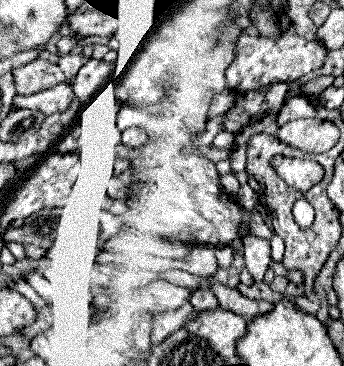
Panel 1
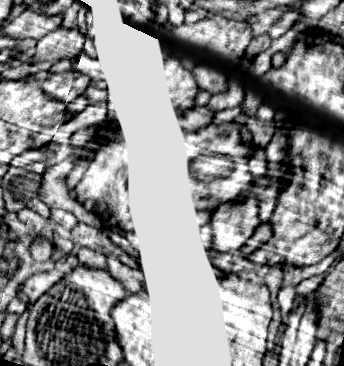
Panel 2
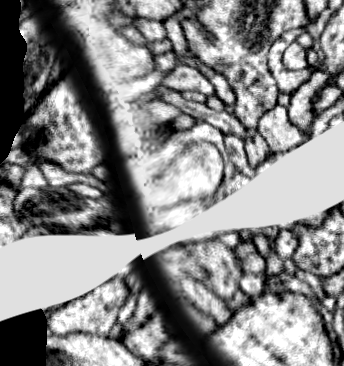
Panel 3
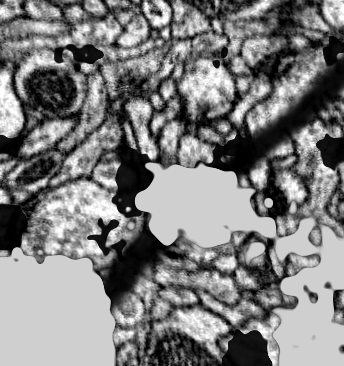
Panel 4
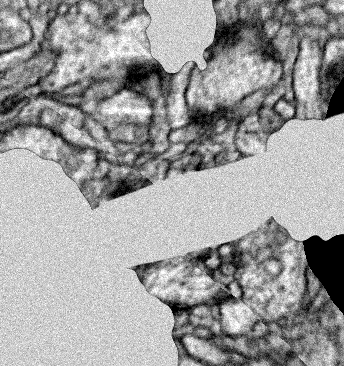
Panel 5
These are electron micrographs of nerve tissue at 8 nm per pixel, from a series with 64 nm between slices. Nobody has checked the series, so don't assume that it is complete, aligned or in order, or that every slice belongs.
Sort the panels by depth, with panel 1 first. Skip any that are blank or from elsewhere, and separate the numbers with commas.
1, 5, 2, 4, 3

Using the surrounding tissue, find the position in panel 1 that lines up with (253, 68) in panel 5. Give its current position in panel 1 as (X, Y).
(303, 51)

